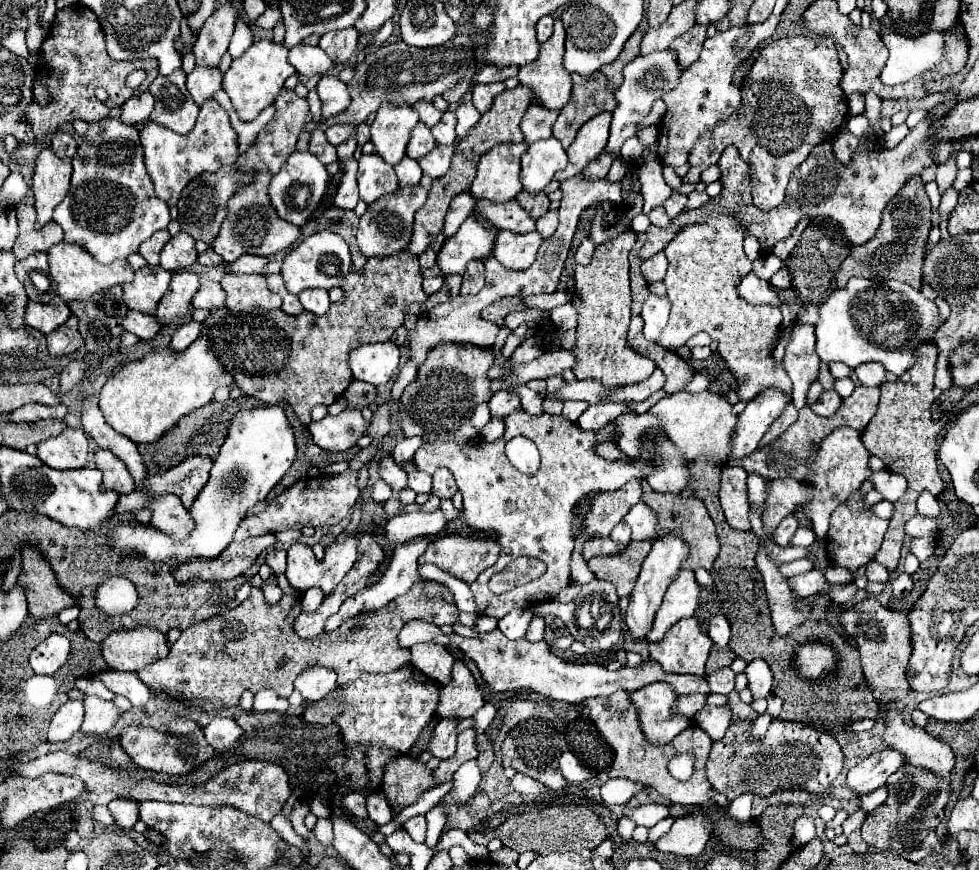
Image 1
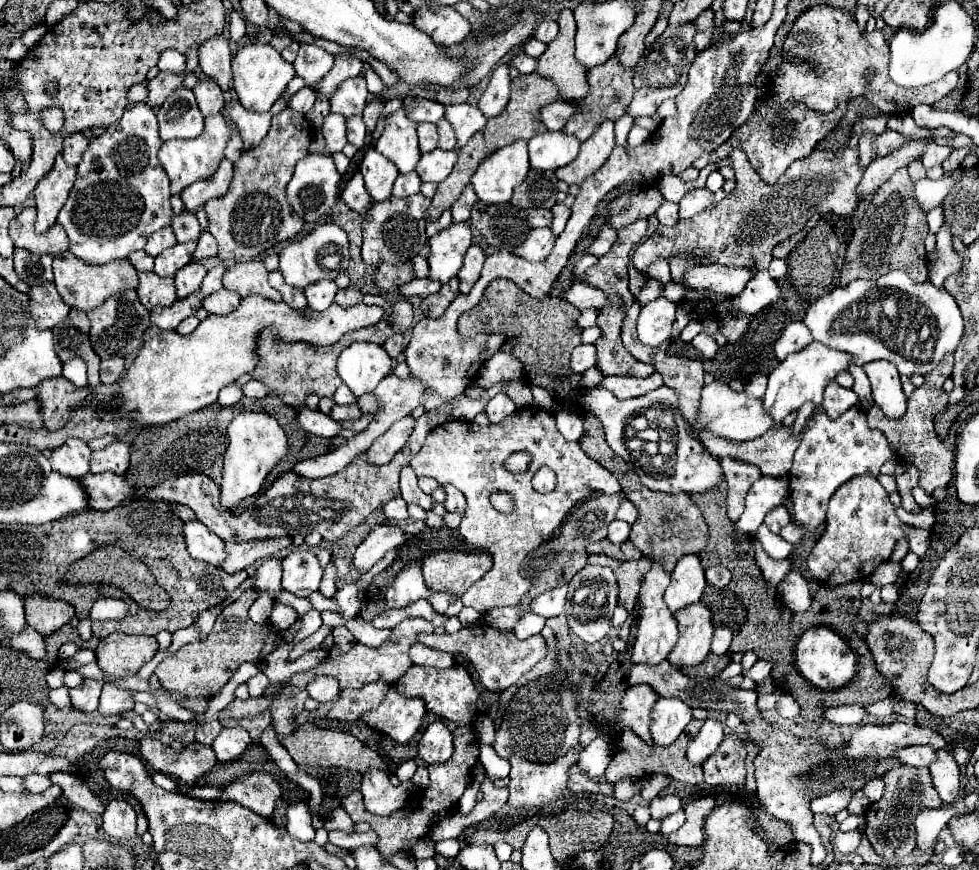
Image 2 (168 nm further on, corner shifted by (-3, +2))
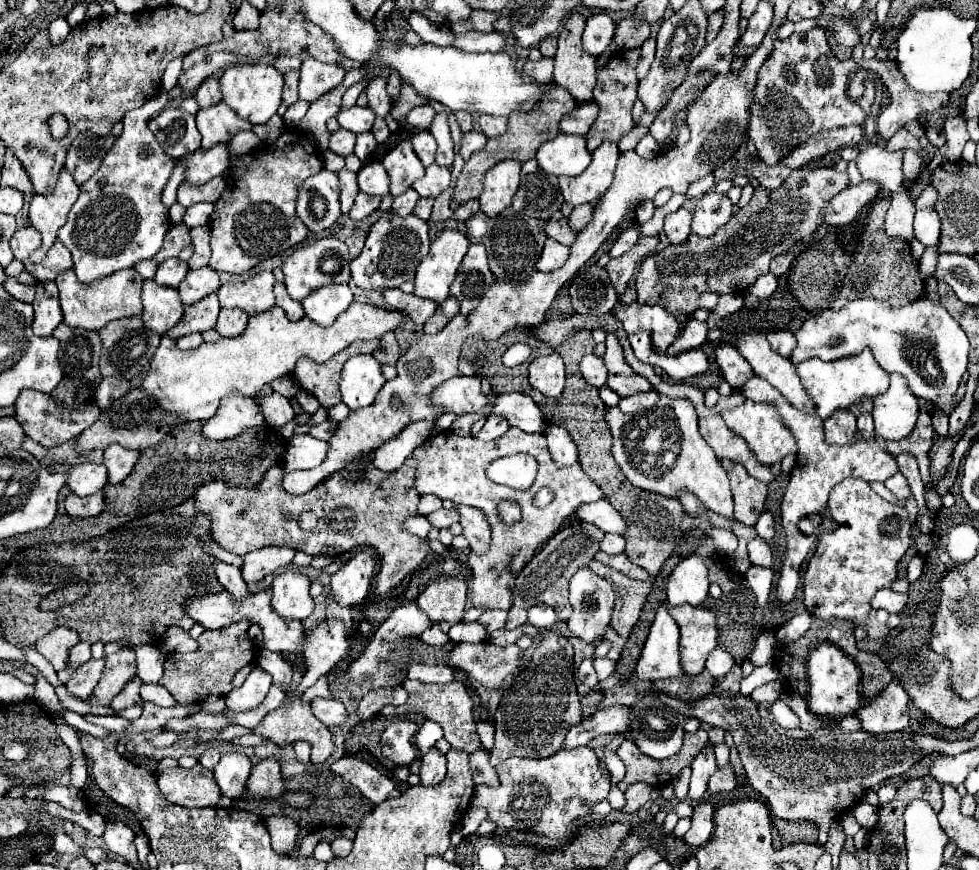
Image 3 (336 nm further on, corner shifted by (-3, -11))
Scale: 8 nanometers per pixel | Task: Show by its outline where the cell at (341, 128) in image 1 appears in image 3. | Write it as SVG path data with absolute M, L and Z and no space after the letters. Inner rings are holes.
M362 133L362 135L356 135L356 149L354 153L358 155L360 161L364 161L376 147L376 141L374 141L374 135L372 133Z

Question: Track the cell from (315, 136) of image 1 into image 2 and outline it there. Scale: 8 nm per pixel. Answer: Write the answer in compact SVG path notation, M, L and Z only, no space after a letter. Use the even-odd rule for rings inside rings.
M328 114L322 124L322 134L326 138L326 152L336 154L346 146L346 118L342 114Z

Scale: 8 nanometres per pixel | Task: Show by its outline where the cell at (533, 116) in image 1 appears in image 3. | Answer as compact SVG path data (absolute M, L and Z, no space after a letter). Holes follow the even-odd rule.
M594 103L578 105L572 113L564 115L560 119L560 133L572 133L572 135L586 135L590 125L594 123L598 115L598 107Z

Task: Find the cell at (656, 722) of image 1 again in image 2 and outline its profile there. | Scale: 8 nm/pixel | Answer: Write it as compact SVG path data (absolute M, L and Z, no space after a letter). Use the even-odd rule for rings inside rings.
M630 686L620 700L620 708L614 718L614 726L618 732L632 730L650 746L654 744L650 736L650 712L654 702L658 700L656 692L650 686Z

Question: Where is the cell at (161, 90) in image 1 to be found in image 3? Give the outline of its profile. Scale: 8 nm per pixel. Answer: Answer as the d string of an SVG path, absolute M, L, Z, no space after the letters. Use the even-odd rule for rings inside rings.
M180 107L164 109L148 123L150 131L156 135L164 153L172 159L180 159L196 149L200 149L200 133L196 129L194 115L182 111Z

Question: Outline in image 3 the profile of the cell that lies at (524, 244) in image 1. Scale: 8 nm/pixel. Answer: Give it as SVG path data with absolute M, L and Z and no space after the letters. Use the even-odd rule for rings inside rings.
M546 239L544 243L544 251L536 263L538 271L556 271L560 269L560 265L568 259L568 247L556 243L554 239Z

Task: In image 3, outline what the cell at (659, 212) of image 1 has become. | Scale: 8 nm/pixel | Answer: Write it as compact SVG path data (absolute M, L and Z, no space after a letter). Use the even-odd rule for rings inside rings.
M680 207L678 211L666 215L664 233L670 239L670 243L678 245L678 243L684 243L688 239L688 235L692 233L690 231L690 219L692 219L692 213L686 211L684 207Z

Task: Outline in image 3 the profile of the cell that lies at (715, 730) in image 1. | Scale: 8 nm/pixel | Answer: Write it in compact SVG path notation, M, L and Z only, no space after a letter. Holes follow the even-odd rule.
M706 745L692 761L692 779L690 779L690 791L688 797L698 801L704 791L706 791L706 783L712 775L712 771L716 771L716 757L714 757L714 747Z

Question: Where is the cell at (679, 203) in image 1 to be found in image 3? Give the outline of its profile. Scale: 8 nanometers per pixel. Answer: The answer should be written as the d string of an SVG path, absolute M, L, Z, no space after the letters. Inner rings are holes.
M714 191L706 193L698 199L696 209L692 213L692 233L700 237L710 237L722 227L732 215L732 201L726 195L718 195Z

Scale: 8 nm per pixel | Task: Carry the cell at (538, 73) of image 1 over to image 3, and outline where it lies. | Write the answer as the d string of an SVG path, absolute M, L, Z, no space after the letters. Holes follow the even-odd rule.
M574 13L566 19L560 37L558 51L554 55L554 83L564 87L578 103L592 101L592 89L596 85L596 59L582 53L582 31L586 19Z

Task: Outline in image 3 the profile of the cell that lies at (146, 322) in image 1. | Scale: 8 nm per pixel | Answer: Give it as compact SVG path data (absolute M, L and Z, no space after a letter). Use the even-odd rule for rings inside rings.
M210 293L202 301L192 303L192 305L186 305L184 307L184 317L180 319L180 323L176 327L172 327L170 331L166 331L166 335L172 337L172 339L178 339L178 337L188 335L188 333L194 333L194 331L212 329L216 325L218 311L220 311L218 295L216 293Z

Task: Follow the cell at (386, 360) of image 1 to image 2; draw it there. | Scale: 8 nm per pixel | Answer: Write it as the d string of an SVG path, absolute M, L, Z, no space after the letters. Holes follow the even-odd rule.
M356 342L338 356L338 376L354 396L372 392L392 372L392 360L378 344Z

